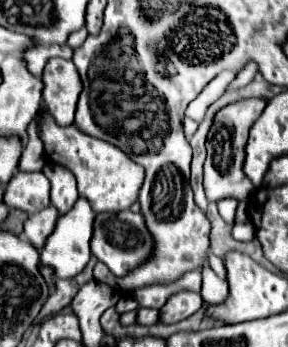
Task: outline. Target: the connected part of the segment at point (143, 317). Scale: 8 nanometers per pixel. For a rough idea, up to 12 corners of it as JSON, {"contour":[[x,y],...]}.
{"contour":[[139,308],[139,324],[155,324],[159,312],[153,308]]}

